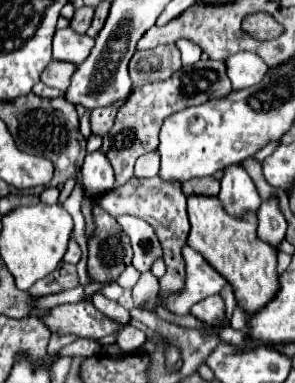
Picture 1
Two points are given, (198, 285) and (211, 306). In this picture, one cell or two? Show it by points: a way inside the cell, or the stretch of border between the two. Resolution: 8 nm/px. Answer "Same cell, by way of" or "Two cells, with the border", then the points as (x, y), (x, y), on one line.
Two cells, with the border (189, 314), (191, 308), (196, 303), (203, 301), (204, 299), (206, 299), (206, 297), (211, 297), (212, 295), (220, 294)

